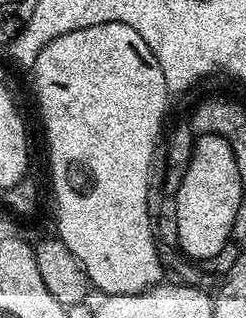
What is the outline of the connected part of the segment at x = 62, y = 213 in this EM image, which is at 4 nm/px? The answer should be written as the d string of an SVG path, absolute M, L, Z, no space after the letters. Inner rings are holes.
M123 22L96 24L92 28L80 28L56 36L56 40L52 40L42 49L40 56L36 56L32 73L34 90L38 93L38 106L42 109L42 122L46 125L46 142L50 145L50 182L54 185L54 206L58 209L57 237L61 238L68 252L72 252L72 256L84 268L91 287L95 291L102 290L103 295L138 294L142 290L149 290L151 286L159 285L164 278L164 266L162 270L162 262L158 259L159 247L156 245L147 211L147 171L148 164L156 156L154 145L157 144L158 133L162 130L168 91L164 84L164 72L160 72L156 56L152 56L152 48L148 48L148 44L140 40L140 32L136 32L136 28L128 28L128 24Z

